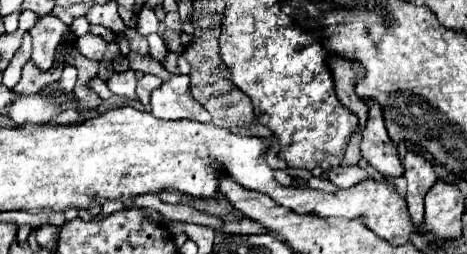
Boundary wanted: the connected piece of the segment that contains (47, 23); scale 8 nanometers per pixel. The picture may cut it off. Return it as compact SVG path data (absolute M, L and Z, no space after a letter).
M42 16L38 22L28 30L32 36L32 62L42 70L50 70L54 62L56 46L62 42L62 36L68 32L60 20L54 16Z

